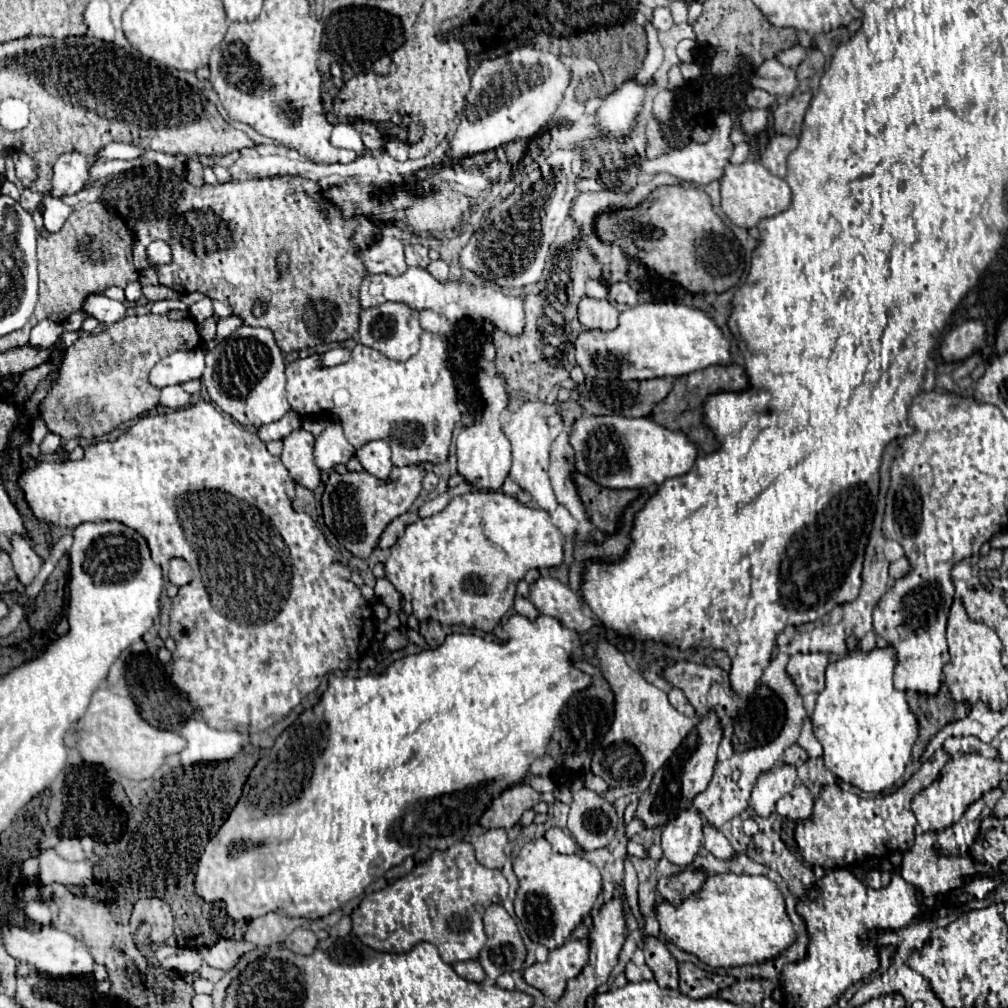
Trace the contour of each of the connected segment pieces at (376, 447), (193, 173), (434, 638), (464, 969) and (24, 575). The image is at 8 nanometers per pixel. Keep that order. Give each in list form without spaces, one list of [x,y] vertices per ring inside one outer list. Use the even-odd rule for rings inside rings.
[[[374,440],[374,442],[364,444],[356,452],[356,458],[362,462],[366,472],[370,472],[372,476],[376,476],[380,480],[386,480],[394,466],[390,460],[390,446],[384,440]]]
[[[193,158],[185,162],[184,164],[183,173],[193,186],[201,188],[204,185],[204,178],[203,178],[203,167],[201,163]]]
[[[424,620],[424,622],[420,622],[420,634],[424,636],[424,640],[428,642],[430,648],[436,648],[436,644],[444,642],[446,630],[436,620]]]
[[[466,960],[466,962],[458,962],[454,964],[454,970],[458,976],[470,980],[470,982],[484,982],[486,980],[486,972],[482,970],[478,960]]]
[[[12,534],[10,536],[10,542],[12,542],[12,552],[10,552],[10,558],[12,558],[12,564],[14,564],[14,570],[18,574],[18,580],[28,586],[36,574],[40,572],[42,568],[42,558],[34,552],[34,548],[30,546],[28,538],[22,536],[22,534]]]

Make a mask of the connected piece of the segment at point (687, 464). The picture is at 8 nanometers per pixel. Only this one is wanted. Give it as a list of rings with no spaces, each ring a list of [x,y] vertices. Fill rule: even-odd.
[[[582,416],[574,420],[570,428],[570,444],[574,448],[574,468],[604,488],[648,488],[650,484],[660,486],[666,478],[684,476],[698,456],[696,446],[682,432],[662,428],[648,418]]]

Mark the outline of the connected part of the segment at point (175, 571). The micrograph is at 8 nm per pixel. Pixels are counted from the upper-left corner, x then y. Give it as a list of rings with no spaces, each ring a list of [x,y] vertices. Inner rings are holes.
[[[174,558],[174,560],[170,562],[168,578],[170,578],[170,582],[176,584],[176,586],[188,584],[188,582],[192,580],[192,568],[190,568],[190,564],[188,564],[186,560],[182,560],[182,558]]]

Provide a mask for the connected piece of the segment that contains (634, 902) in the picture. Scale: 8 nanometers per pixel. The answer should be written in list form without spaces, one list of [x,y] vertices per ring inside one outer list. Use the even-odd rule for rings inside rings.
[[[628,857],[624,860],[624,868],[624,889],[627,904],[634,917],[638,918],[638,922],[642,924],[642,922],[644,922],[644,918],[640,916],[638,906],[638,877],[636,870]]]

